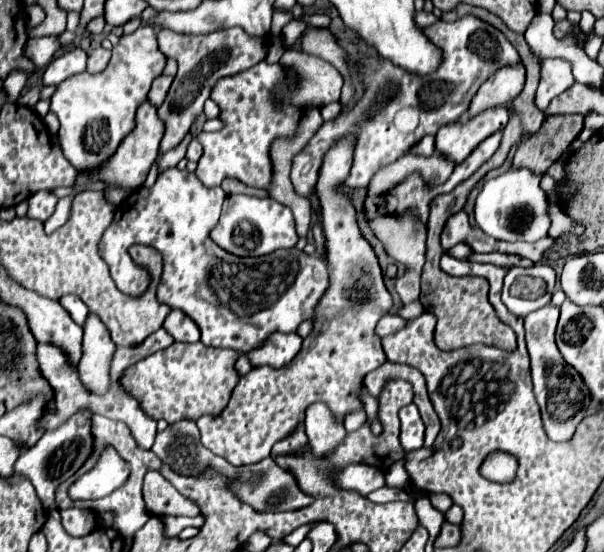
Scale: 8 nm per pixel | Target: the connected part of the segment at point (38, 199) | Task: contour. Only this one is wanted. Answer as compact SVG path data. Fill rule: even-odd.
M36 192L36 194L32 194L32 196L30 196L28 218L46 222L46 220L54 214L56 202L58 202L58 198L56 198L54 194L50 194L50 192Z

